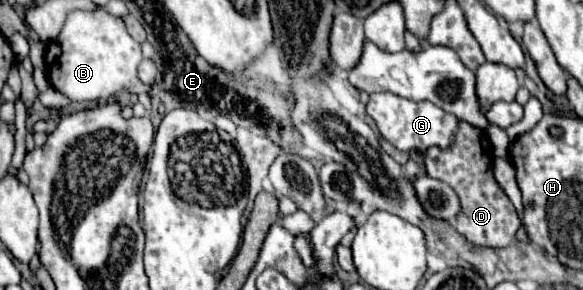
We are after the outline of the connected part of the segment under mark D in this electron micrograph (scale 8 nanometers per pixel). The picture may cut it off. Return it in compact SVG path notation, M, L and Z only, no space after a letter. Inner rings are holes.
M459 121L455 139L447 149L429 147L425 151L427 175L439 181L445 181L449 187L455 189L459 197L461 211L457 213L455 229L475 245L497 249L497 247L507 247L515 239L515 233L521 227L521 219L513 203L507 199L507 195L501 191L499 183L495 181L493 159L495 159L493 147L485 131L465 121Z

